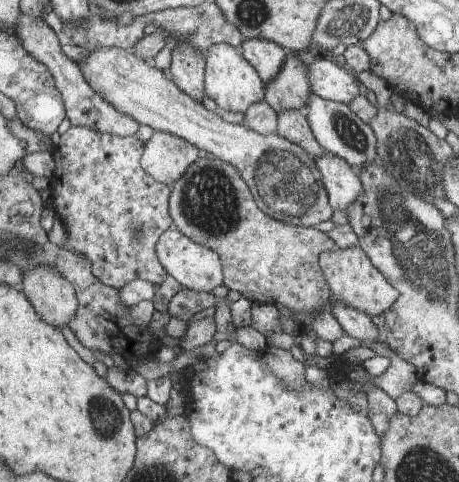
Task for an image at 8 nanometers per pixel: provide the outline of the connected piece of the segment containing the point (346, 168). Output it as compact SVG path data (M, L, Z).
M326 152L316 158L334 210L349 210L363 191L359 172L347 160Z

